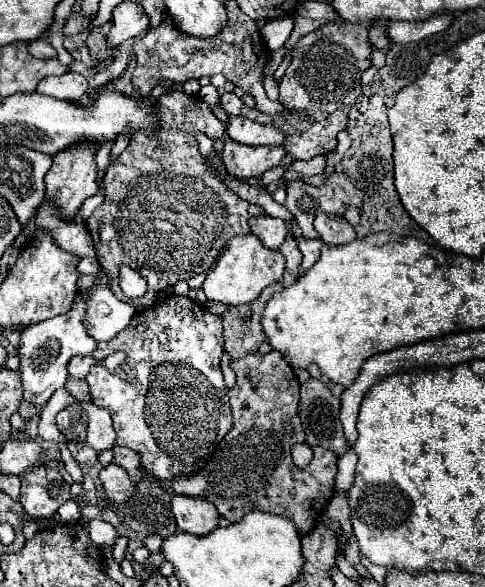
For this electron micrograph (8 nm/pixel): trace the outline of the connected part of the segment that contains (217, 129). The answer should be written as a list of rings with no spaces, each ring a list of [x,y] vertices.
[[[184,92],[164,94],[158,100],[158,104],[160,104],[158,114],[162,120],[158,138],[162,140],[158,140],[156,136],[146,136],[144,132],[134,134],[134,138],[130,140],[122,156],[116,158],[106,170],[103,179],[104,201],[96,208],[96,214],[86,220],[86,228],[96,242],[98,262],[110,278],[108,280],[110,290],[120,288],[118,268],[122,264],[132,266],[148,280],[148,292],[144,298],[130,300],[126,296],[120,296],[120,300],[132,304],[136,310],[152,306],[156,300],[156,294],[162,292],[164,288],[170,288],[176,282],[188,280],[196,274],[206,274],[232,236],[250,234],[248,218],[264,214],[260,206],[252,206],[250,202],[236,196],[224,182],[220,182],[218,174],[206,164],[206,158],[202,158],[198,150],[196,134],[213,136],[213,140],[224,136],[224,124],[210,112],[210,106],[200,96],[186,96]]]

